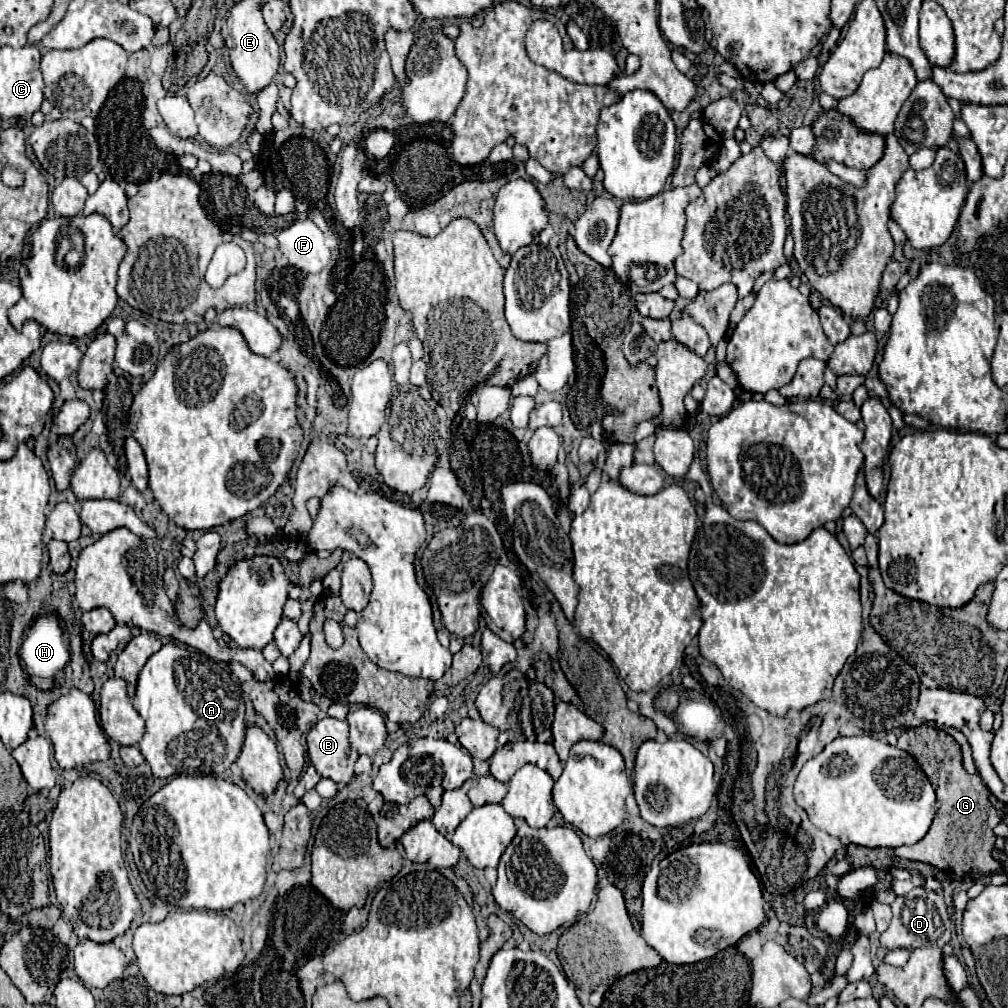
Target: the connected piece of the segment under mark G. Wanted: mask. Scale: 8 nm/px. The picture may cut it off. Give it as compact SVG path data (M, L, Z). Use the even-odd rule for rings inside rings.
M913 727L899 735L897 747L907 751L928 777L935 789L938 809L932 821L929 833L911 847L897 847L895 855L901 859L929 863L941 871L951 871L957 877L965 875L993 875L1005 873L1005 867L991 857L991 849L995 843L993 827L1001 823L1001 815L995 807L989 805L989 791L985 789L979 775L969 775L961 765L961 749L959 743L950 735L934 727ZM957 829L961 837L951 839L951 831ZM967 839L967 843L965 843ZM981 841L981 843L979 843Z

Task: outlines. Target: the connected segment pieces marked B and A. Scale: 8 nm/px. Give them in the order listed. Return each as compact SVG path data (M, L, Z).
M325 717L307 735L307 754L317 773L335 783L349 783L359 753L351 747L347 721Z
M167 643L139 673L137 693L133 699L135 711L145 719L147 729L139 741L139 749L155 777L167 779L173 775L221 775L237 761L245 737L245 703L239 681L227 671L225 663L215 663L197 649Z

